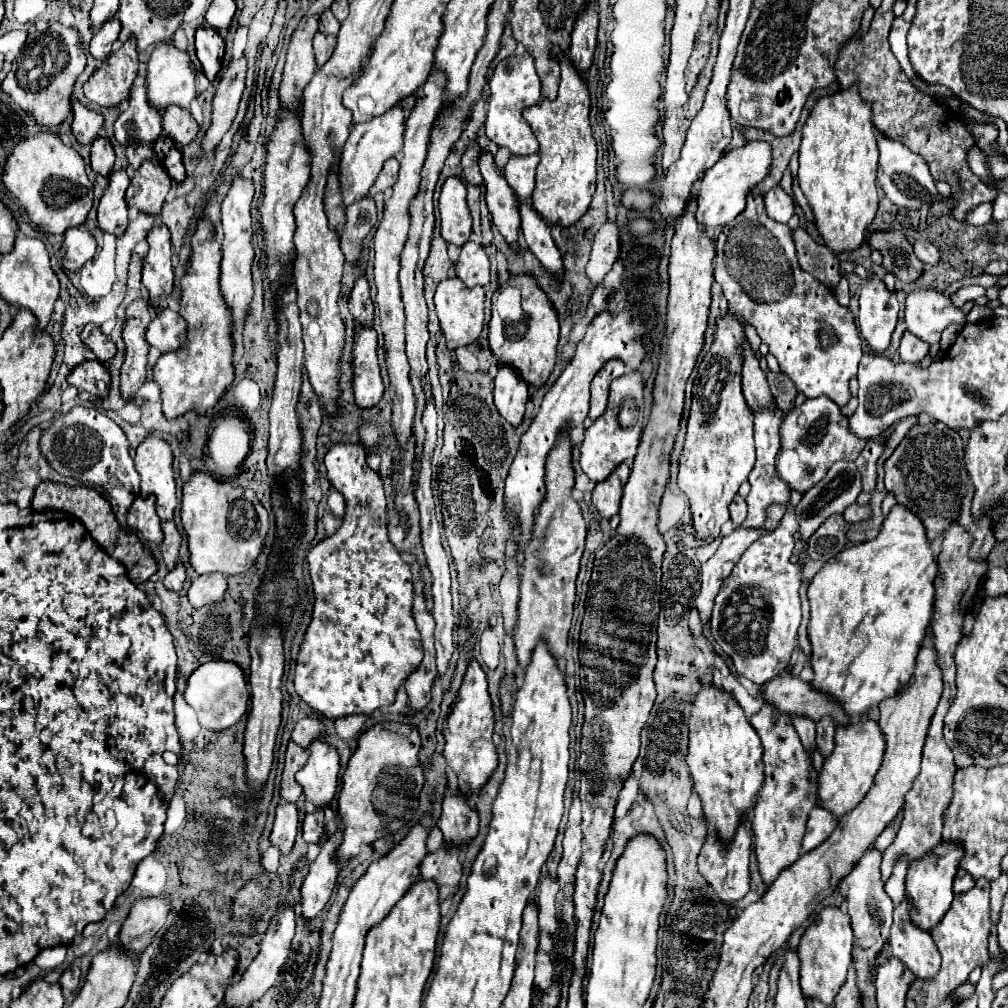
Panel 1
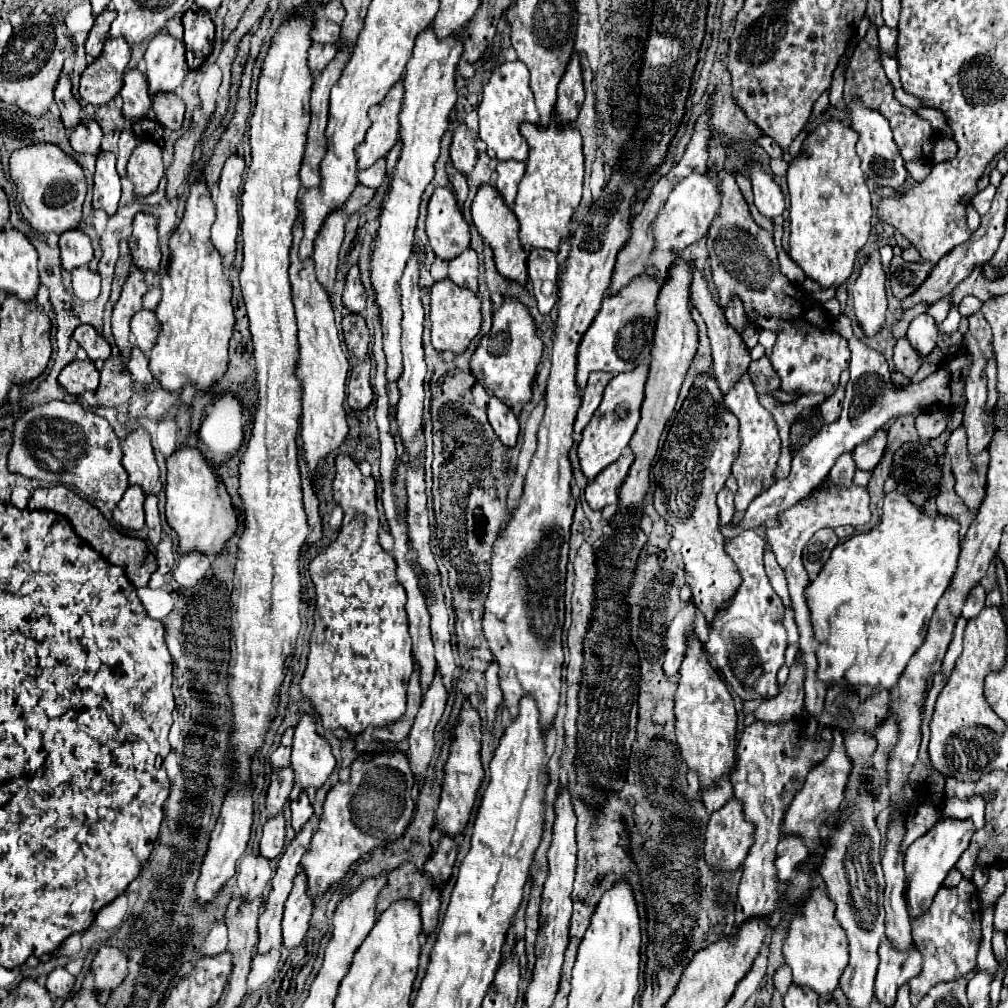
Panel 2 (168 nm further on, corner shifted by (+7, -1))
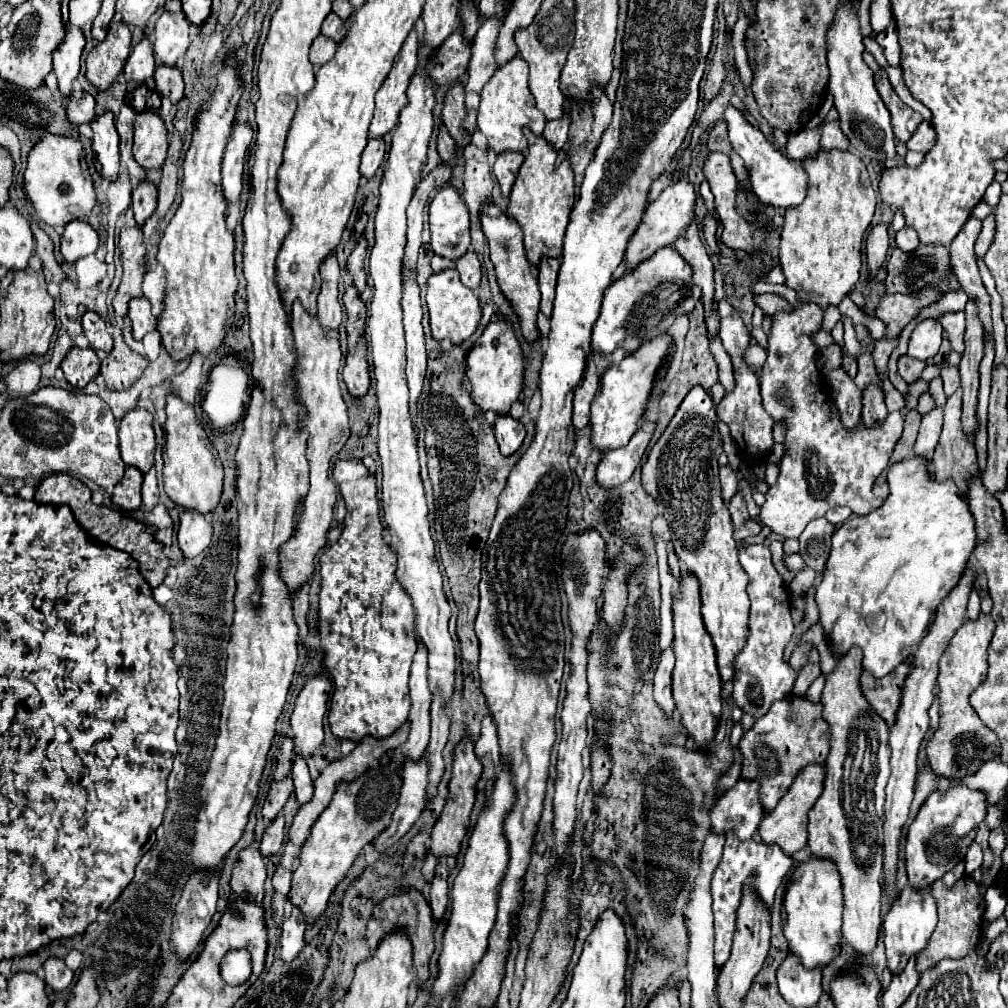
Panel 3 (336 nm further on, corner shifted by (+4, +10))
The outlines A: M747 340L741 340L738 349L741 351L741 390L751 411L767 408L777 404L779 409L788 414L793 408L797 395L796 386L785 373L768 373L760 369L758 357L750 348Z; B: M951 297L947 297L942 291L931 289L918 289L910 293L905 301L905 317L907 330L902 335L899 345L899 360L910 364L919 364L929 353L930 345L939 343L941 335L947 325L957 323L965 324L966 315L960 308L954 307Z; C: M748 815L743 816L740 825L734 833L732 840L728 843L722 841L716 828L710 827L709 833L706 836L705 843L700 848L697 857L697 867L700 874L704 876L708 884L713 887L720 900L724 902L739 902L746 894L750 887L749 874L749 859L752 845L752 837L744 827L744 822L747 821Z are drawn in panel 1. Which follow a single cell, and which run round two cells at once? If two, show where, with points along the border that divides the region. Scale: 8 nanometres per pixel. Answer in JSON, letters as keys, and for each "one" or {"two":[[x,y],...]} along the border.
{"A":{"two":[[765,374],[768,390],[775,403]]},"B":{"two":[[907,330],[918,337],[929,345]]},"C":"one"}

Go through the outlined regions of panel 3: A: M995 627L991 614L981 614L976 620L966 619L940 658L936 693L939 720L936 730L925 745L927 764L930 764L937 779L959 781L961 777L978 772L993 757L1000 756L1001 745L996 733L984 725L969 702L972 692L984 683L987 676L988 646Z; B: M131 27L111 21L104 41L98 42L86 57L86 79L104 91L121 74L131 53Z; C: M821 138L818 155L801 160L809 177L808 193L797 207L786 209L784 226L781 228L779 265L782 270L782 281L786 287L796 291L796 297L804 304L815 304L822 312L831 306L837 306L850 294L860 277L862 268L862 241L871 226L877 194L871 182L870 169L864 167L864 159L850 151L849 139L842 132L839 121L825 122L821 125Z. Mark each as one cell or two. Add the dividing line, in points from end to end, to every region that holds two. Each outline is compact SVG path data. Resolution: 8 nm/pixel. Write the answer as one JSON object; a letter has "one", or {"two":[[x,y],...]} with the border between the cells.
{"A":"one","B":"one","C":{"two":[[820,150],[835,149],[849,150]]}}

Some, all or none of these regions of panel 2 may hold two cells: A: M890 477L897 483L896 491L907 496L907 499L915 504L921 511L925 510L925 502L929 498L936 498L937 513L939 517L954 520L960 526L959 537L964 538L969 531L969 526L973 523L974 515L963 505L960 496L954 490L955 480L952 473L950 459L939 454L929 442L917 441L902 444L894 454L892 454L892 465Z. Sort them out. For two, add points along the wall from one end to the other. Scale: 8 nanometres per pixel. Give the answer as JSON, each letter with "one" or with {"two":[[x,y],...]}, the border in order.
{"A":{"two":[[943,457],[941,461],[941,481],[937,487],[936,497]]}}

